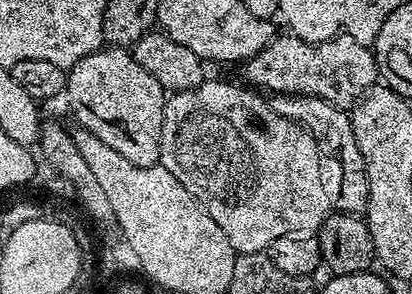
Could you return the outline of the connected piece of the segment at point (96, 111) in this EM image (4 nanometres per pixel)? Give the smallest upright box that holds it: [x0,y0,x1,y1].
[64,45,167,167]

